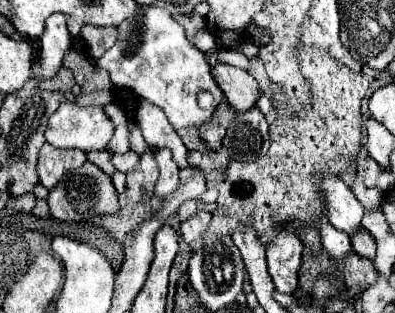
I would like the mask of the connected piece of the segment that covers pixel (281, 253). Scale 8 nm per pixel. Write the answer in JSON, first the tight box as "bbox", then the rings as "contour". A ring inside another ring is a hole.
{"bbox":[266,230,302,292],"contour":[[[280,230],[266,246],[268,272],[278,292],[294,292],[298,282],[298,268],[302,258],[302,242],[296,232]]]}

